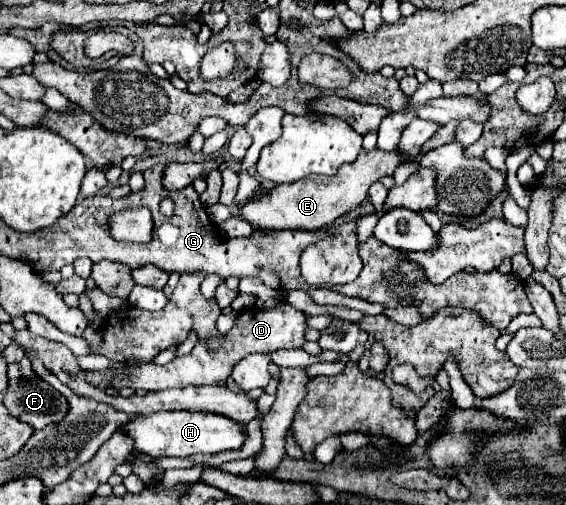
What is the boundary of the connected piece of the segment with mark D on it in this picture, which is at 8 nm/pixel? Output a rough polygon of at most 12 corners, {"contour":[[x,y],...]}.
{"contour":[[289,302],[245,310],[227,344],[165,366],[85,372],[99,388],[165,390],[227,380],[253,352],[301,348],[305,314]]}

